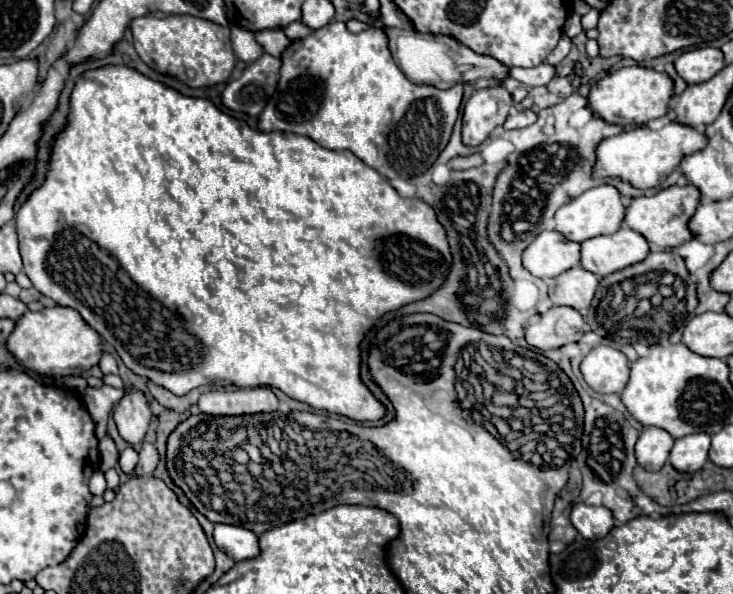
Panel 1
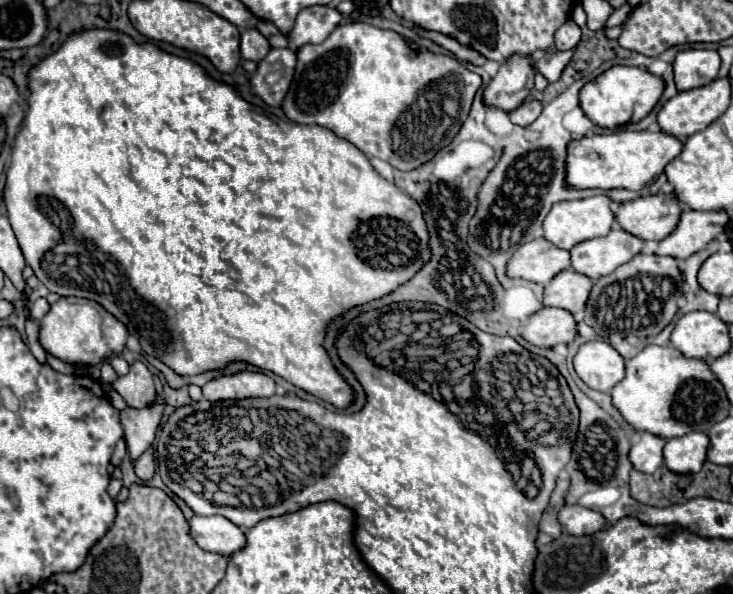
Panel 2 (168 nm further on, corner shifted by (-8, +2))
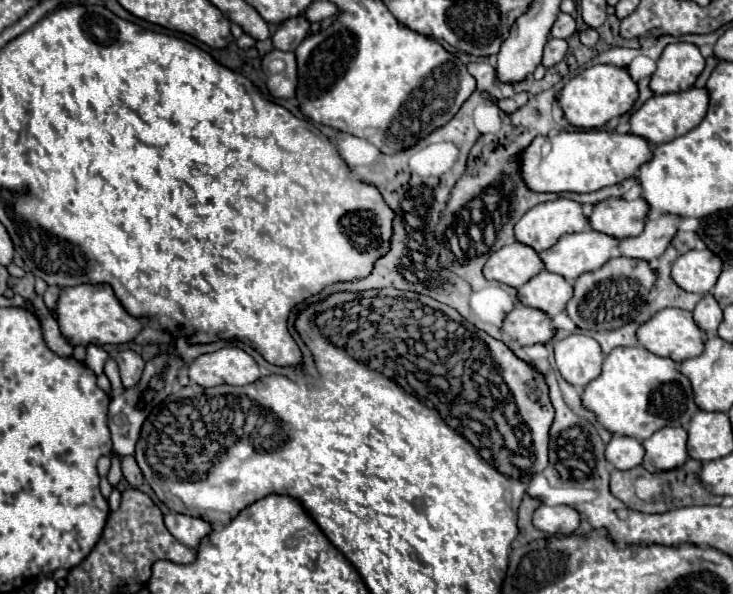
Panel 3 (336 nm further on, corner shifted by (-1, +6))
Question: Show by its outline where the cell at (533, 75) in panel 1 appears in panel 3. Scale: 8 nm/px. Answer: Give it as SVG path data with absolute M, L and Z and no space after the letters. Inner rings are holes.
M550 37L550 39L548 39L548 43L546 43L546 47L544 47L542 65L544 65L546 69L554 67L556 63L560 63L560 61L564 59L566 51L568 51L568 43L566 43L566 40Z

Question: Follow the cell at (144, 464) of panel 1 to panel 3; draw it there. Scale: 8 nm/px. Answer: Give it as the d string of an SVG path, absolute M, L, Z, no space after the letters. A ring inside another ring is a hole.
M128 455L128 457L122 459L122 473L130 481L132 487L140 487L144 483L144 475L142 475L142 471L140 471L134 455Z

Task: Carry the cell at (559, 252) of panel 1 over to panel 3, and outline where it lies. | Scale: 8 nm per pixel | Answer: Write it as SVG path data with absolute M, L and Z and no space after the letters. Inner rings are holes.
M510 243L496 253L484 265L484 277L502 281L510 287L522 287L544 269L544 263L536 249L524 243Z

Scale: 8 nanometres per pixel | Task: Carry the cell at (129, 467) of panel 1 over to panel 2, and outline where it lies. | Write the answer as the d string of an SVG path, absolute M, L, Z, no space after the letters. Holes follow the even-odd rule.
M157 399L155 403L147 405L143 409L125 407L121 411L125 443L127 443L127 451L133 461L153 445L159 421L163 417L163 409L165 409L165 401Z

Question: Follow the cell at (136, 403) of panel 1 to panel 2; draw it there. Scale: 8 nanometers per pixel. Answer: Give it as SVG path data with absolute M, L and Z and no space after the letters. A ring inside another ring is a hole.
M135 361L131 365L131 371L125 377L119 377L111 387L125 399L129 407L135 407L135 409L147 407L157 399L153 375L147 369L147 365L141 361Z

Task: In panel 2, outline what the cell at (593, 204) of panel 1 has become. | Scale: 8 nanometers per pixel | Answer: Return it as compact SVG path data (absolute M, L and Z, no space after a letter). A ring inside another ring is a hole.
M595 195L595 197L579 199L579 201L555 203L543 221L543 237L559 249L571 249L573 245L577 245L581 241L607 235L615 223L615 217L613 217L609 205L611 205L611 199L605 195Z

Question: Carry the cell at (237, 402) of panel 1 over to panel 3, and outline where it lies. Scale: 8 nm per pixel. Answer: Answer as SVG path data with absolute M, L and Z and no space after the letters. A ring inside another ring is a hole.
M224 347L216 353L200 355L188 367L188 377L200 387L250 385L260 379L256 361L240 347Z

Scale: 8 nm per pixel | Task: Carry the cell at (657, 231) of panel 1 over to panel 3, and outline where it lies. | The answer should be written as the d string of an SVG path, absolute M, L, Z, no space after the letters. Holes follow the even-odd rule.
M642 197L634 201L604 199L596 203L590 215L590 227L618 239L638 237L638 233L642 233L646 225L648 213L650 213L650 205Z

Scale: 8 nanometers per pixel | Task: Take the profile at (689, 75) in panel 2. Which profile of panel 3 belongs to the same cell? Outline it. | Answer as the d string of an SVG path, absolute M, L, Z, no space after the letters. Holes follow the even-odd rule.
M672 43L662 51L658 69L650 81L650 89L656 95L686 91L696 83L698 75L704 71L704 65L706 61L696 45Z

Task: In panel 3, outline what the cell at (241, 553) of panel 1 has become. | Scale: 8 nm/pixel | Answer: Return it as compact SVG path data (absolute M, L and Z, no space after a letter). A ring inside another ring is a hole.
M168 513L164 517L164 523L166 523L168 531L182 545L186 545L190 549L198 549L202 539L212 533L212 525L210 523L206 523L200 517L190 517L190 515L182 515L182 513Z

